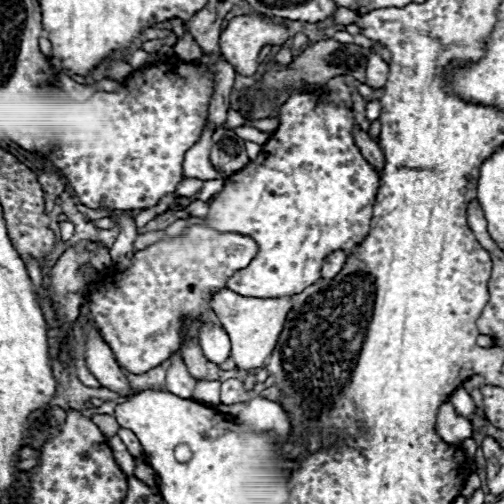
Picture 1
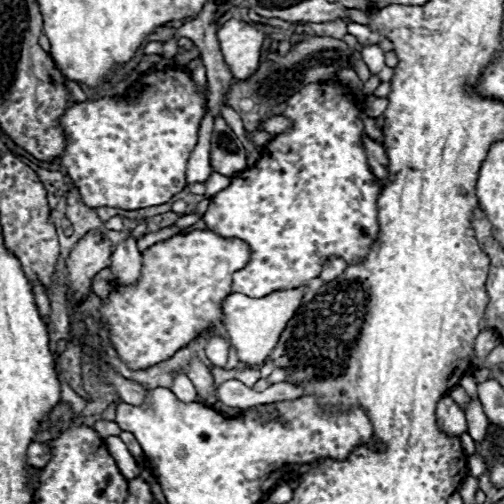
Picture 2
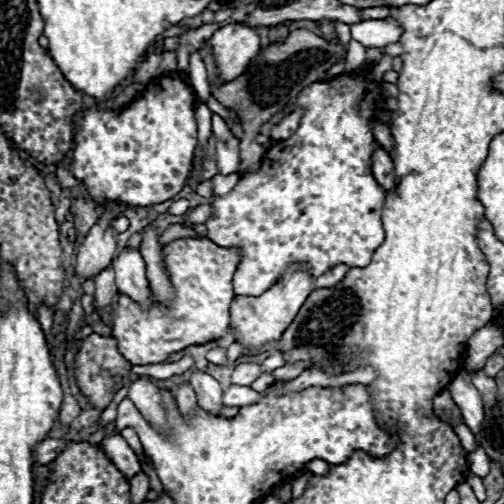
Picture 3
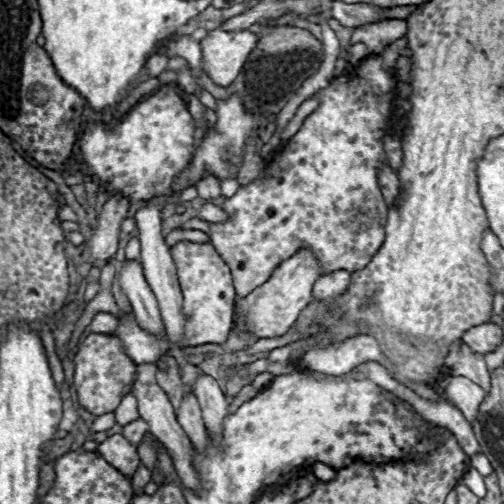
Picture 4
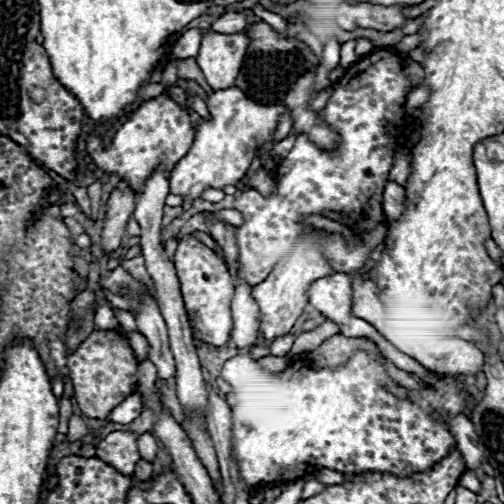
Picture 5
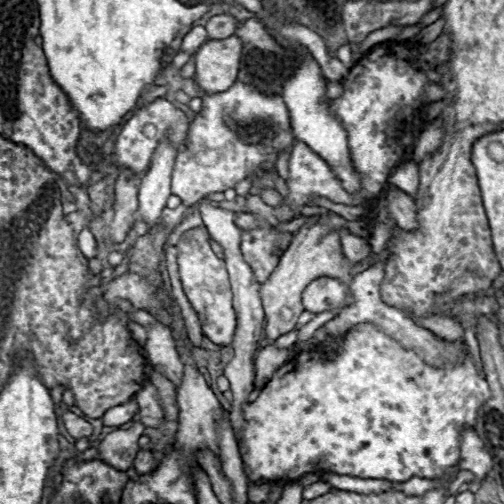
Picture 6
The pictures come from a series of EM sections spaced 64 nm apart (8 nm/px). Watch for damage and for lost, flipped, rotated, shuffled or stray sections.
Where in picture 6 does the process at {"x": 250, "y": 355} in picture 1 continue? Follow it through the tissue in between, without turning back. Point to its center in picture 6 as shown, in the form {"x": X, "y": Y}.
{"x": 316, "y": 253}

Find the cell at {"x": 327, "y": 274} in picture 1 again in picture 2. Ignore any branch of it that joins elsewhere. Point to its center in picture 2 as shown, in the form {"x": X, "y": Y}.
{"x": 335, "y": 266}

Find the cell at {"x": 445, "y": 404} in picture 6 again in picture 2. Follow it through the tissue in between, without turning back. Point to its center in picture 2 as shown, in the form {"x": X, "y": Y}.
{"x": 230, "y": 464}

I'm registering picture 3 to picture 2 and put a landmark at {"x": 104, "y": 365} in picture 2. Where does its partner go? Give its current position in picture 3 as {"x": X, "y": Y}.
{"x": 104, "y": 365}

